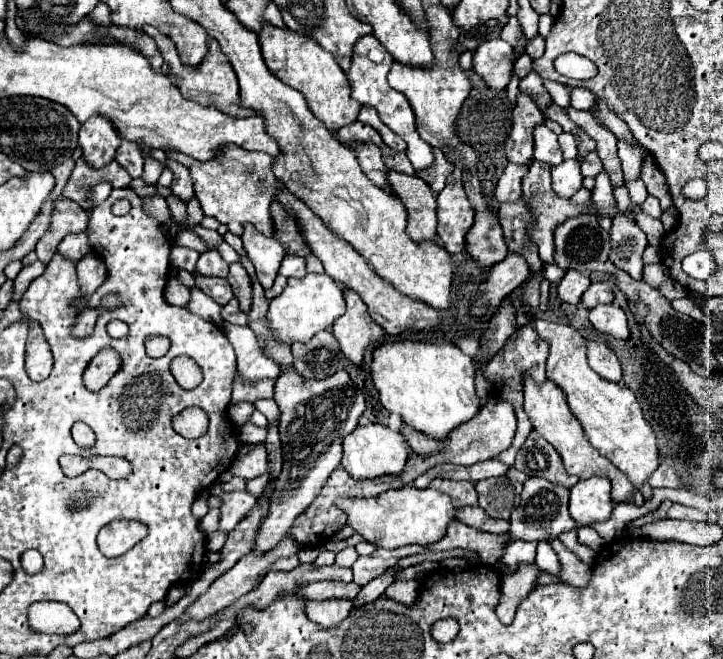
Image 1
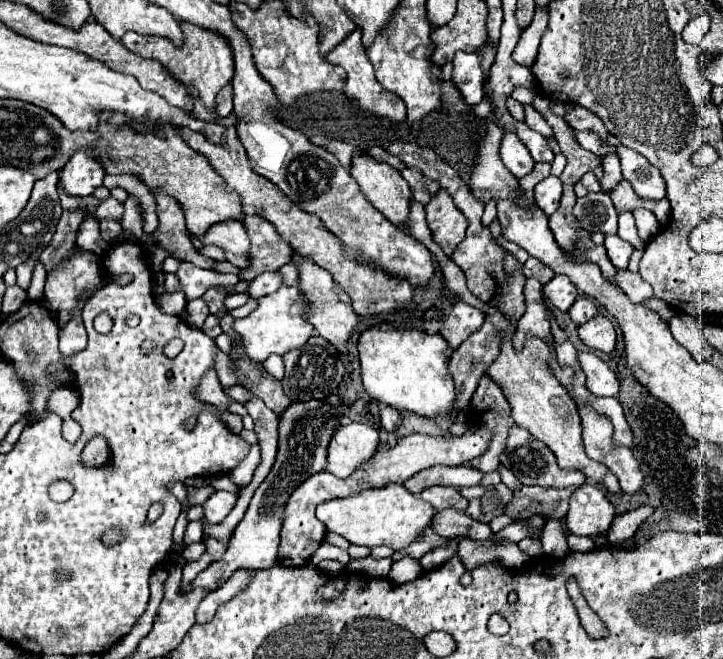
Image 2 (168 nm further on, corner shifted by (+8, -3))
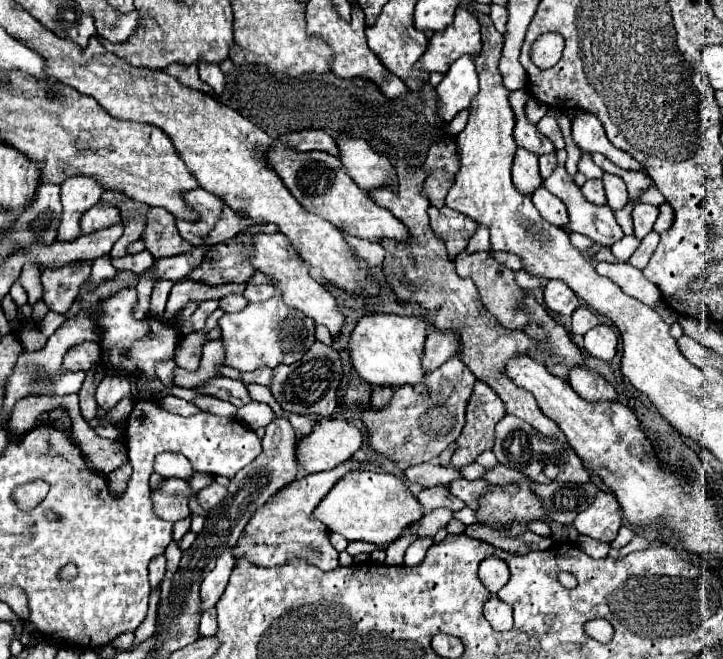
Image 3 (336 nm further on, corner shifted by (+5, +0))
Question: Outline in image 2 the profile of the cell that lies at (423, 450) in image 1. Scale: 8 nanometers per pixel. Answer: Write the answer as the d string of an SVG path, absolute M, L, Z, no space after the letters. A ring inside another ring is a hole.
M382 404L382 406L380 406L380 422L382 422L382 428L384 428L386 432L392 432L392 430L396 430L396 428L400 426L402 414L400 414L398 410Z

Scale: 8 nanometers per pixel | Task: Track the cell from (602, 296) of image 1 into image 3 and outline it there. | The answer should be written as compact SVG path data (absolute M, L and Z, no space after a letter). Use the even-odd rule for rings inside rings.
M577 307L571 315L571 331L575 335L585 335L591 327L595 327L599 323L597 315L589 309L589 307Z

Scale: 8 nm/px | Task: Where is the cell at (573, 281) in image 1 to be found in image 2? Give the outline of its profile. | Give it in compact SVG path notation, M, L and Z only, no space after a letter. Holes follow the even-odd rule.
M554 276L548 284L544 284L542 292L562 312L568 312L568 308L578 298L578 290L568 282L566 276Z

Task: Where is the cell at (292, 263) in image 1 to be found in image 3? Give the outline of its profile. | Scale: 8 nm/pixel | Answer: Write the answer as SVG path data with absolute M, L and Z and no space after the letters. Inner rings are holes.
M247 285L247 289L245 289L243 295L245 295L245 299L249 303L257 303L257 301L269 299L273 293L275 293L273 285Z

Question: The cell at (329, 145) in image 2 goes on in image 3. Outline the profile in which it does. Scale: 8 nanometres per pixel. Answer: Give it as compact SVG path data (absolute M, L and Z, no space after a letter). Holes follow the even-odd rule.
M321 129L289 133L289 135L283 135L281 139L287 141L287 145L291 145L295 151L315 151L317 149L317 151L325 151L331 155L339 155L337 141Z

